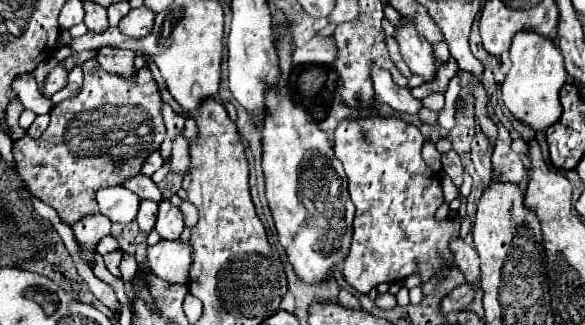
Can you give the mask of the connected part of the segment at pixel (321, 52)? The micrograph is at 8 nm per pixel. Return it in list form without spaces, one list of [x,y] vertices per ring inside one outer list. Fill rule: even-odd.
[[[328,24],[316,36],[306,42],[302,48],[294,50],[294,64],[308,64],[308,62],[334,62],[338,56],[337,46],[332,41],[332,36],[336,30],[335,24]]]

